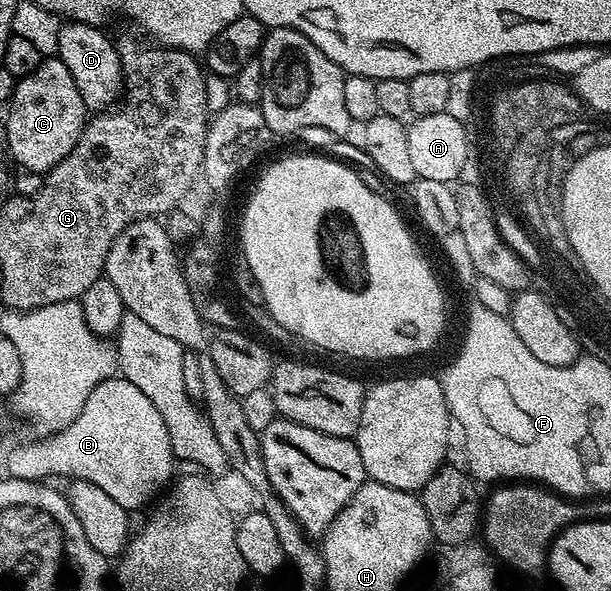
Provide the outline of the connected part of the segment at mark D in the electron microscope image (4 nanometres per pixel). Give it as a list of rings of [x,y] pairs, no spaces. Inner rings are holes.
[[[67,20],[59,31],[57,60],[62,61],[64,67],[68,67],[68,71],[72,74],[72,79],[80,91],[80,99],[84,101],[87,110],[90,111],[113,106],[124,93],[122,60],[118,54],[118,46],[113,40],[110,42],[101,33],[102,31],[97,25],[71,20]]]

